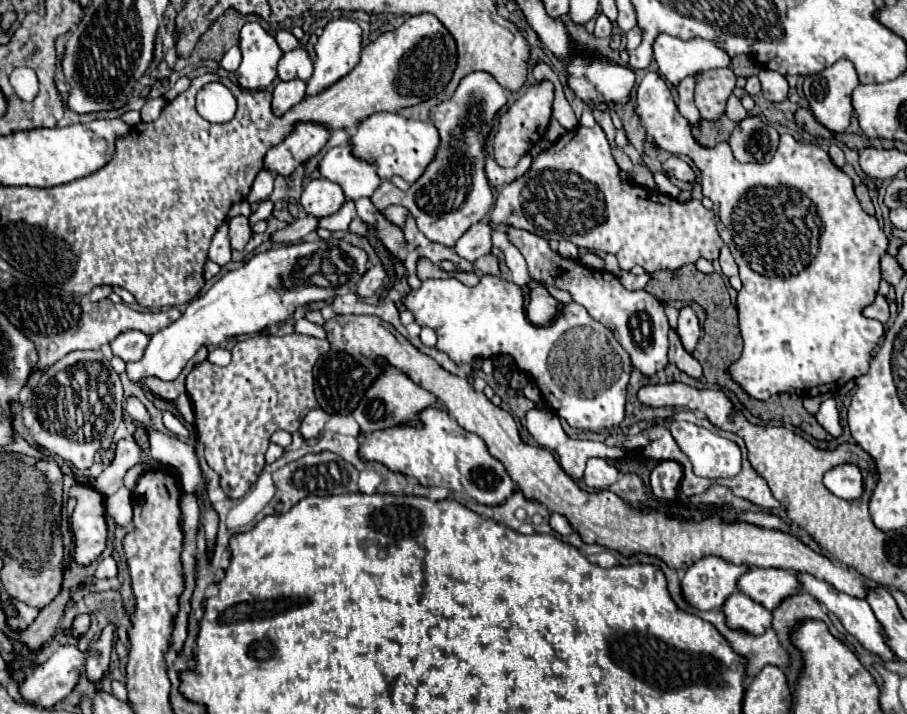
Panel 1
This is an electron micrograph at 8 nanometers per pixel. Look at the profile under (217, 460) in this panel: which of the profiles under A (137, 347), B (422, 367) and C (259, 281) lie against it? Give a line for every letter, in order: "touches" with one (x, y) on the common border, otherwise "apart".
A: apart
B: touches (315, 368)
C: touches (250, 335)

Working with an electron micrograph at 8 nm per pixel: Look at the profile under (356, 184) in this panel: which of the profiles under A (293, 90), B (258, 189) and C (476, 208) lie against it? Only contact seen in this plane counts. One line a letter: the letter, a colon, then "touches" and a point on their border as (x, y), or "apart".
A: apart
B: apart
C: touches (376, 188)

